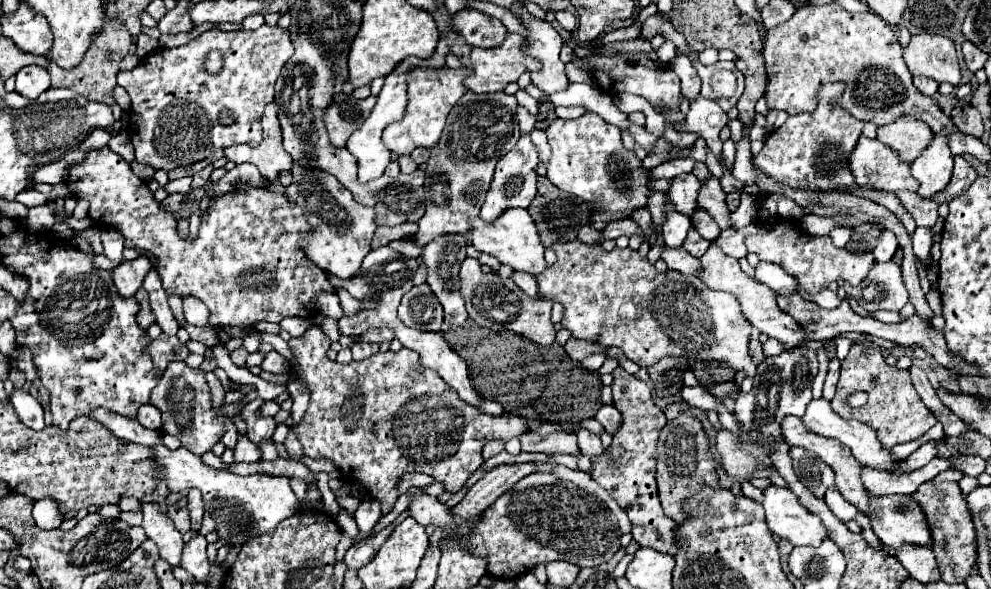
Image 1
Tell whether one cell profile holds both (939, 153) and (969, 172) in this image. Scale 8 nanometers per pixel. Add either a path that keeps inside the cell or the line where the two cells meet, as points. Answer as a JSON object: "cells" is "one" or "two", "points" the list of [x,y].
{"cells":"two","points":[[932,198],[933,195],[945,189],[949,184],[954,167],[954,156]]}

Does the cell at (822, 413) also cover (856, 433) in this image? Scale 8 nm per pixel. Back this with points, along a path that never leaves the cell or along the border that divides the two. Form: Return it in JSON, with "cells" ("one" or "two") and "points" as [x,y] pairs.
{"cells":"one","points":[[840,427]]}

